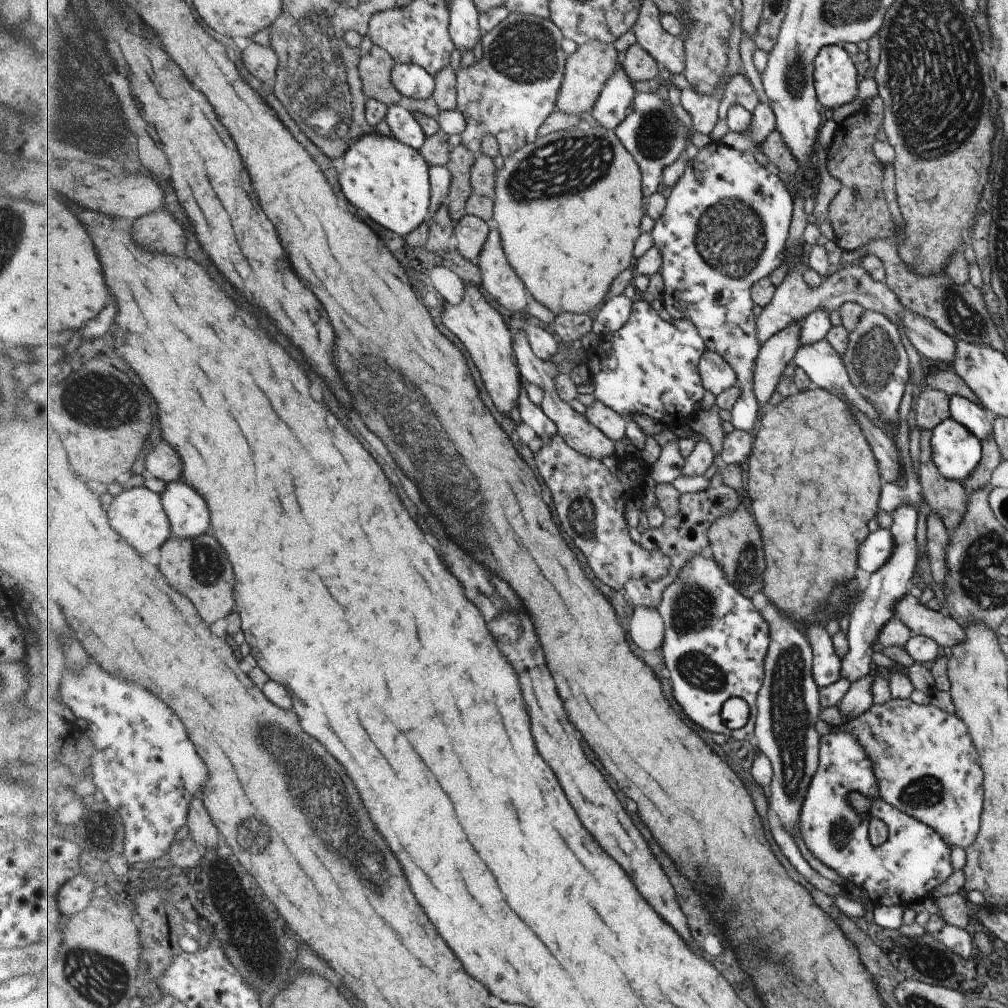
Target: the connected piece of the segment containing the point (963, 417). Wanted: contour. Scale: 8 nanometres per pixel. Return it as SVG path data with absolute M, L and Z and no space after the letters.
M961 395L948 396L949 417L969 429L980 442L987 438L991 430L991 418L977 403Z

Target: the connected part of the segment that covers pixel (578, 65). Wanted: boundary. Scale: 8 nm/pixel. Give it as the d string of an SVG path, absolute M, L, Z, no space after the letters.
M592 40L591 43L579 45L572 55L568 55L557 108L572 115L578 115L581 112L591 114L593 106L600 98L601 91L604 90L605 85L618 69L620 60L623 60L622 54L617 51L613 43Z

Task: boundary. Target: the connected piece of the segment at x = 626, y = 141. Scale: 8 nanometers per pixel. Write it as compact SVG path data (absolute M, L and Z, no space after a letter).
M656 91L637 94L627 118L624 118L614 131L625 148L636 158L643 172L646 197L661 190L665 168L685 155L687 144L693 144L700 150L711 142L708 135L697 132L696 128L687 128L687 124L683 124L683 120L675 116L671 100L668 97L663 98Z

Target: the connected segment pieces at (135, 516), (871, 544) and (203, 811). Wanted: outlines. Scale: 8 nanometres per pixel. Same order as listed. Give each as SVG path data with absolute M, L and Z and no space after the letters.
M145 485L133 487L129 490L121 490L113 498L113 506L109 510L109 520L117 532L121 532L123 538L127 538L133 548L137 548L143 556L153 554L155 550L161 550L168 538L173 536L172 524L164 507L163 496L153 492Z
M877 529L868 534L865 544L861 544L859 566L863 572L871 574L880 567L891 554L894 542L888 529Z
M193 798L187 826L190 828L191 836L201 848L213 848L219 842L219 830L213 824L213 818L209 816L205 804L201 798Z

